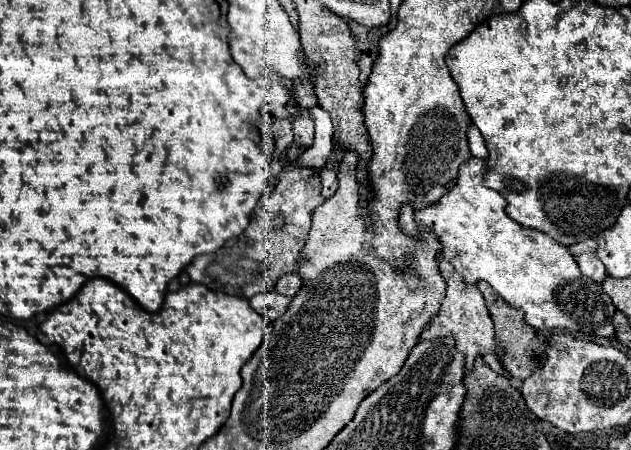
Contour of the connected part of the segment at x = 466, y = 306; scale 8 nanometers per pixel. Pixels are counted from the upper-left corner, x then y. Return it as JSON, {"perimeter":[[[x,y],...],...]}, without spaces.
{"perimeter":[[[437,253],[437,267],[447,283],[447,291],[443,297],[443,303],[437,311],[437,315],[427,323],[425,331],[421,333],[419,341],[429,341],[433,337],[455,337],[457,349],[465,355],[465,369],[473,369],[473,361],[481,351],[495,351],[497,349],[497,339],[493,335],[493,321],[489,317],[489,311],[485,307],[483,295],[475,285],[467,285],[459,273],[455,273],[453,265],[443,259],[441,253]]]}

